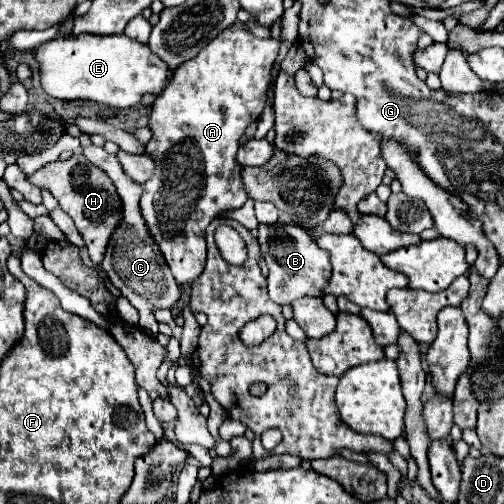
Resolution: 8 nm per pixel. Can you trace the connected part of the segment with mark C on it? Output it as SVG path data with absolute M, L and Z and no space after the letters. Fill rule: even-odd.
M87 146L83 148L87 160L91 164L95 164L97 168L101 168L103 172L107 172L107 176L113 180L117 194L121 198L121 222L117 224L115 232L111 234L111 240L107 244L107 252L105 258L101 262L107 278L133 302L137 304L137 310L157 310L157 308L167 308L171 310L179 298L181 298L181 288L179 284L173 280L173 274L165 262L165 258L161 256L159 246L155 244L155 240L149 234L149 228L141 216L141 208L139 208L139 198L143 194L143 186L129 180L129 176L125 176L119 160L113 154L107 154L105 148L99 146ZM131 290L131 292L129 292Z

